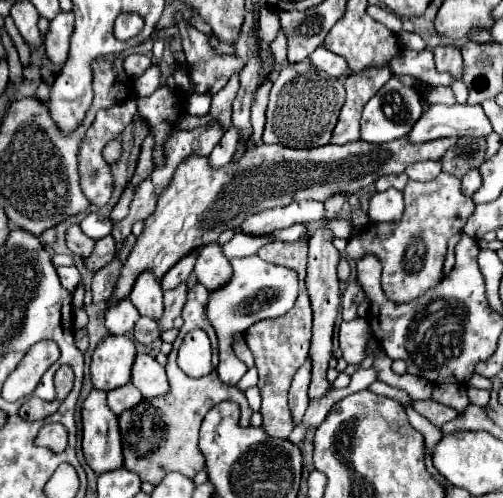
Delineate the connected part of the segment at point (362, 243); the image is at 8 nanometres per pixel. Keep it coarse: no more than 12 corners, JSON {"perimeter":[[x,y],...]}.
{"perimeter":[[460,179],[408,181],[398,223],[346,247],[382,263],[384,293],[410,303],[442,279],[448,239],[474,201]]}

